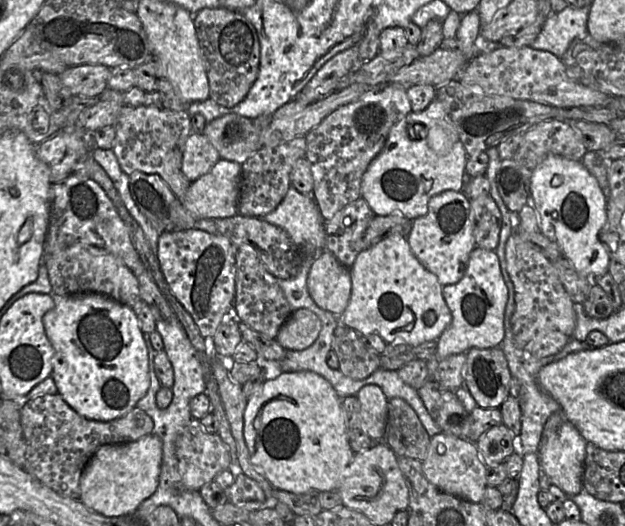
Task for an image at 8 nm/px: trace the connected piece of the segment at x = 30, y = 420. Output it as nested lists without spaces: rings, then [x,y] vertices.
[[[59,393],[46,394],[23,403],[20,421],[26,443],[26,460],[23,469],[53,491],[71,499],[79,499],[81,474],[89,459],[100,446],[133,442],[152,434],[154,430],[153,419],[145,411],[136,406],[120,418],[111,421],[96,421],[79,415],[64,401]]]

